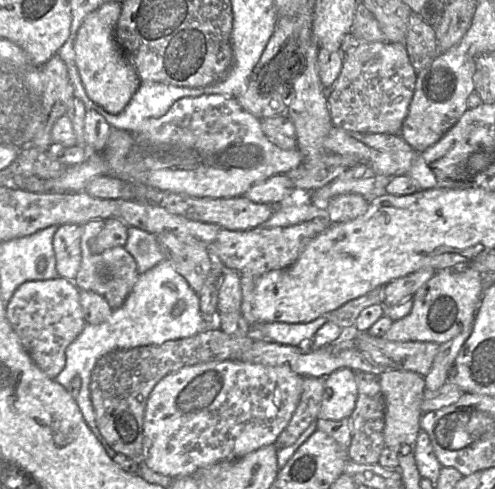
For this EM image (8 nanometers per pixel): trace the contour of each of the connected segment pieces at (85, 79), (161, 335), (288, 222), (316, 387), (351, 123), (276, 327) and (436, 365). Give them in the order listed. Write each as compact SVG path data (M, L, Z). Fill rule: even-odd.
M104 3L84 18L74 42L75 64L88 97L111 114L121 112L141 84L133 65L115 39L120 12L120 3Z
M169 260L139 275L132 291L118 309L112 310L110 317L98 325L85 324L82 332L66 348L66 361L63 370L55 381L67 387L74 377L79 377L81 386L76 403L87 426L97 438L103 438L96 427L95 414L90 396L92 371L100 357L119 350L145 345L159 345L167 340L193 336L199 332L219 329L219 314L208 322L202 316L199 305L199 294L194 291L186 279L173 267ZM184 302L184 310L179 316L173 315L176 303Z
M296 188L291 196L276 206L272 216L261 227L288 227L317 217L327 217L327 211L311 203L311 192Z
M303 377L299 403L275 442L277 449L294 444L308 426L319 418L323 389L324 378Z
M348 33L341 49L341 71L327 94L332 125L359 133L399 134L417 78L404 45L364 41Z
M322 315L304 323L256 322L250 325L247 336L253 339L269 339L285 345L310 347L311 338L327 321L327 317Z
M472 325L449 341L439 345L431 369L425 376L425 390L437 391L447 382L448 372L455 362L461 346L465 343L472 330Z

